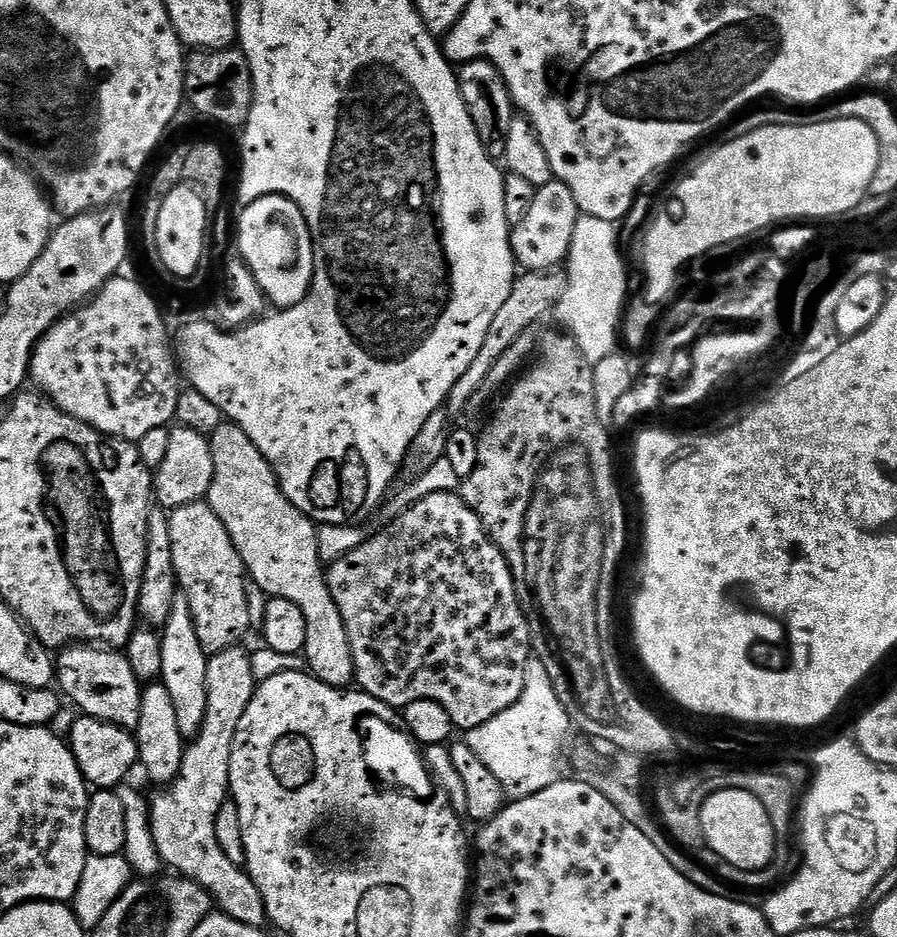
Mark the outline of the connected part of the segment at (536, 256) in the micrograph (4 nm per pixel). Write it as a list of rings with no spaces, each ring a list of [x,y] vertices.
[[[553,178],[550,183],[537,188],[534,203],[526,218],[512,229],[512,252],[517,265],[524,272],[550,272],[559,269],[568,259],[568,251],[574,238],[574,226],[580,221],[582,213],[574,194],[562,181]]]

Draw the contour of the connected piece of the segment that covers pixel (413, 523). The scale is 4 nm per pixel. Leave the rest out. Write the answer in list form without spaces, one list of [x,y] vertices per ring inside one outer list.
[[[456,492],[432,494],[408,506],[396,521],[390,522],[380,533],[374,534],[356,549],[350,550],[350,554],[327,565],[326,579],[330,594],[334,594],[334,602],[338,602],[338,610],[342,610],[346,634],[350,634],[350,654],[354,654],[356,671],[355,683],[359,691],[366,693],[367,696],[373,696],[375,700],[380,700],[397,710],[403,710],[410,702],[433,700],[438,702],[438,706],[442,706],[442,710],[446,710],[446,714],[450,714],[453,729],[456,730],[482,726],[490,722],[490,718],[502,714],[502,710],[510,710],[510,706],[514,706],[518,698],[522,698],[522,690],[526,686],[528,661],[534,656],[528,619],[524,617],[524,611],[518,602],[507,557],[485,532],[478,514],[474,514],[474,510],[470,510],[470,506],[466,506],[466,502]]]

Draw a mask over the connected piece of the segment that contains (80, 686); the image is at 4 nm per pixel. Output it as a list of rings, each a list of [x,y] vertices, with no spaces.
[[[69,646],[63,649],[58,656],[58,688],[67,699],[69,696],[74,703],[80,704],[79,711],[83,715],[129,730],[138,726],[142,685],[134,670],[130,670],[130,662],[123,651],[107,646]]]

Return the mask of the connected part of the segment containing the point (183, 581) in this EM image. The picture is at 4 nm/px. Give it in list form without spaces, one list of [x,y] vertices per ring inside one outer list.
[[[197,502],[171,509],[168,521],[170,522],[170,543],[174,546],[176,582],[179,591],[188,599],[190,614],[194,618],[194,630],[198,630],[198,642],[202,642],[202,650],[209,656],[213,656],[227,648],[237,647],[241,643],[240,639],[250,632],[250,610],[248,609],[250,581],[226,526],[222,526],[222,518],[214,514],[214,510],[207,502]]]

